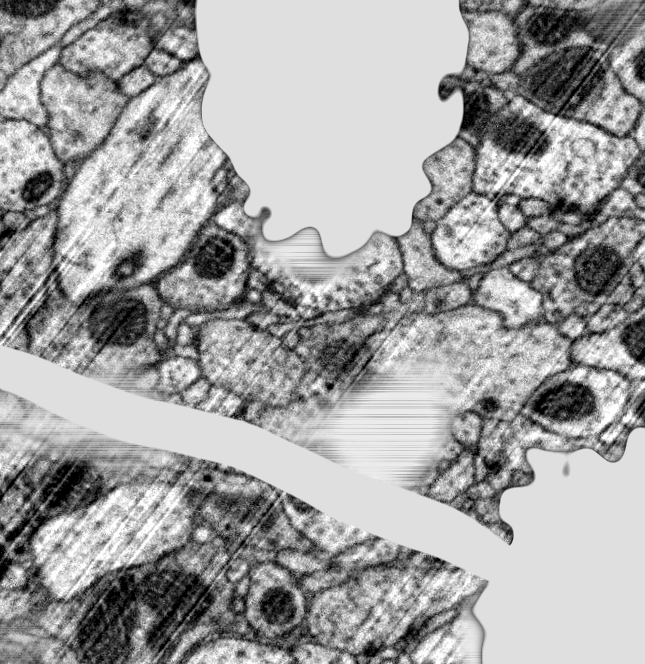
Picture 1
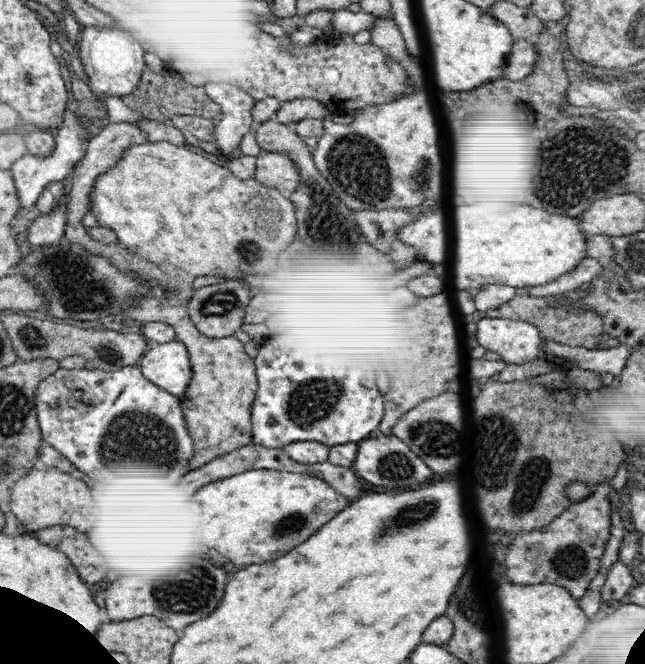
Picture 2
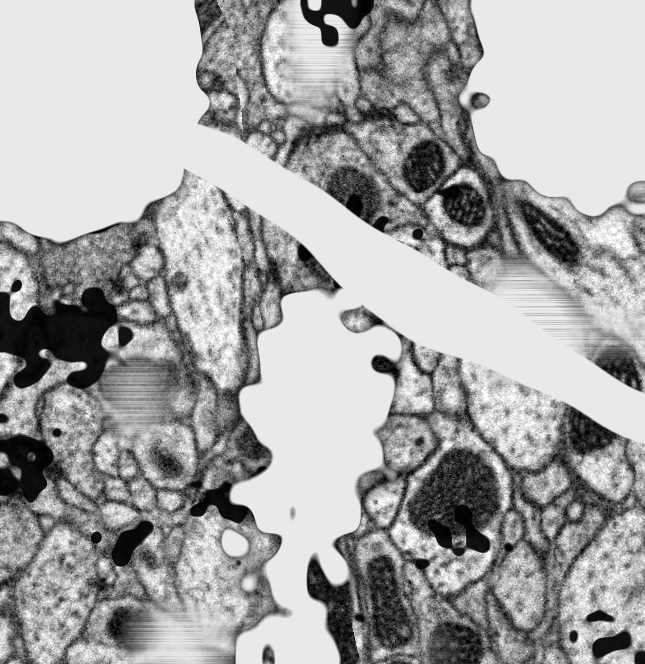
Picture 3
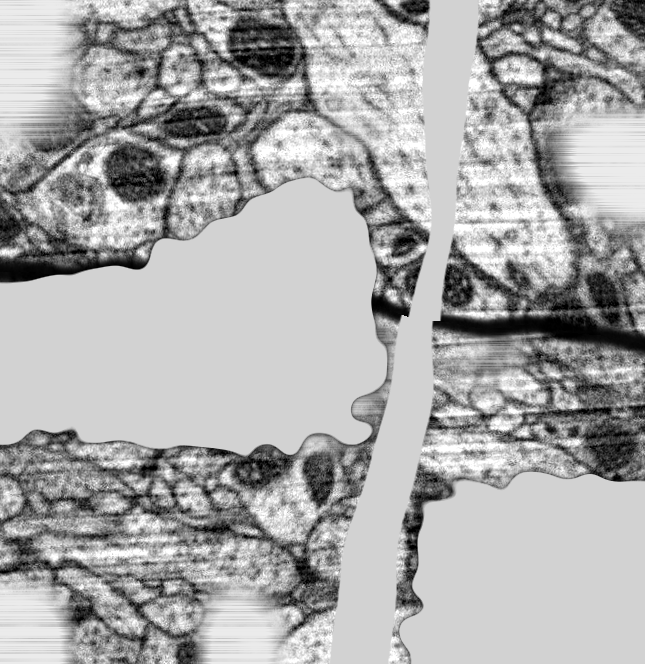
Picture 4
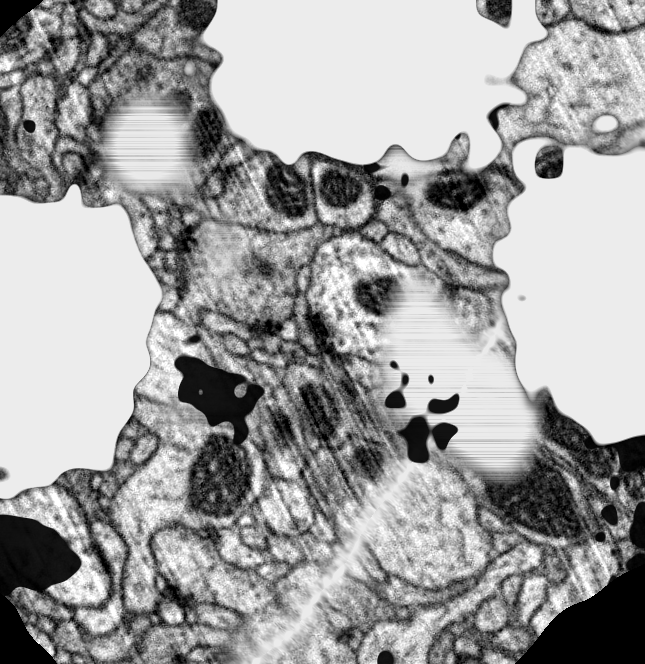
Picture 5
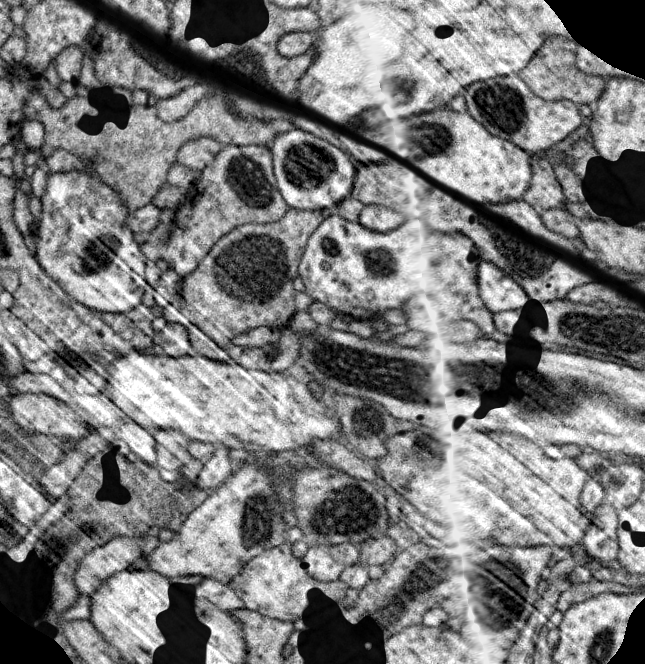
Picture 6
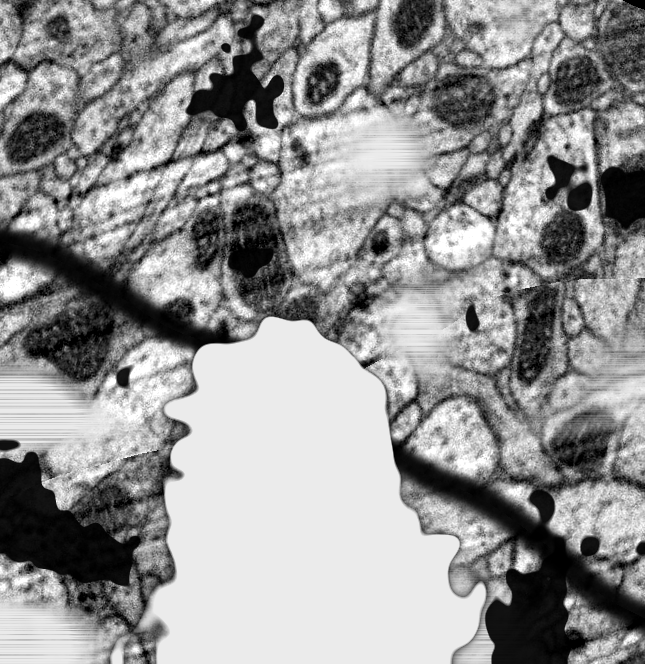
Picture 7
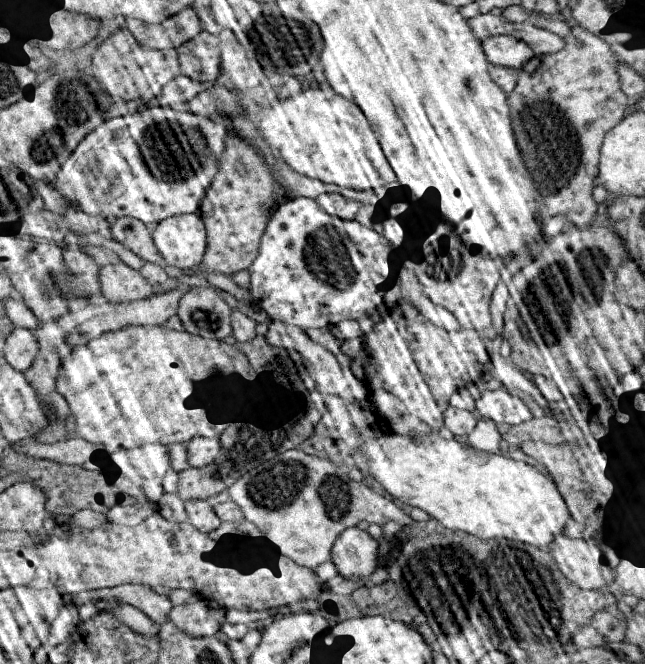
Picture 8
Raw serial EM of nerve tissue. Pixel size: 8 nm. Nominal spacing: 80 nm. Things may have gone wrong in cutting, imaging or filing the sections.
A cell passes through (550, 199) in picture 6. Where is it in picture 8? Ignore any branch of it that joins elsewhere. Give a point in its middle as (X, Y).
(240, 70)

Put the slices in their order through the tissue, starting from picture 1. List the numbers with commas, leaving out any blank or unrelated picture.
1, 7, 4, 8, 2, 5, 3, 6

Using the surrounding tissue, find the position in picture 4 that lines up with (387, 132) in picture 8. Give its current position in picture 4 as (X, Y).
(365, 149)

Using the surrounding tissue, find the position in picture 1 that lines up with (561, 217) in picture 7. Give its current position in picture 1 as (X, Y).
(522, 141)

